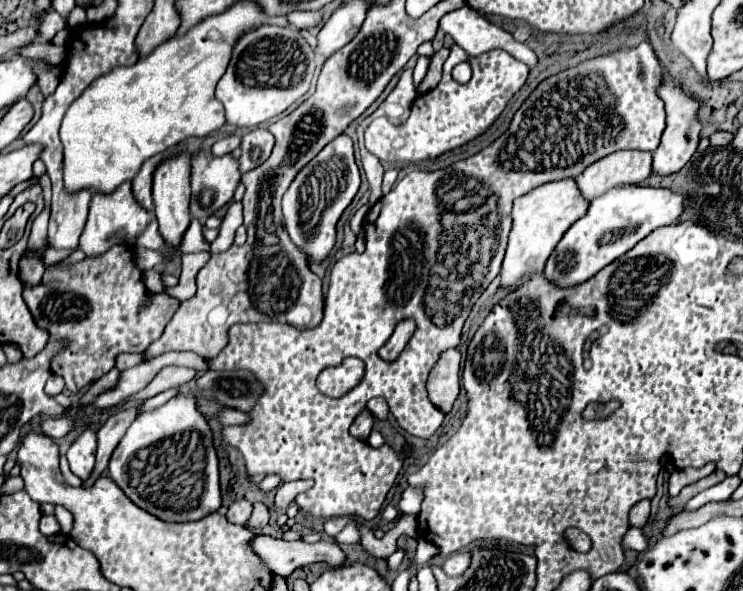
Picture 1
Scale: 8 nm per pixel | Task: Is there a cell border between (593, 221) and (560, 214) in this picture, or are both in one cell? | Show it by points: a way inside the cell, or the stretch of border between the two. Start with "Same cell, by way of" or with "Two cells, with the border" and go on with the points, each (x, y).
Two cells, with the border (543, 273), (548, 258), (556, 249), (563, 235), (574, 225), (574, 222), (577, 222), (582, 216), (586, 215), (589, 201)

